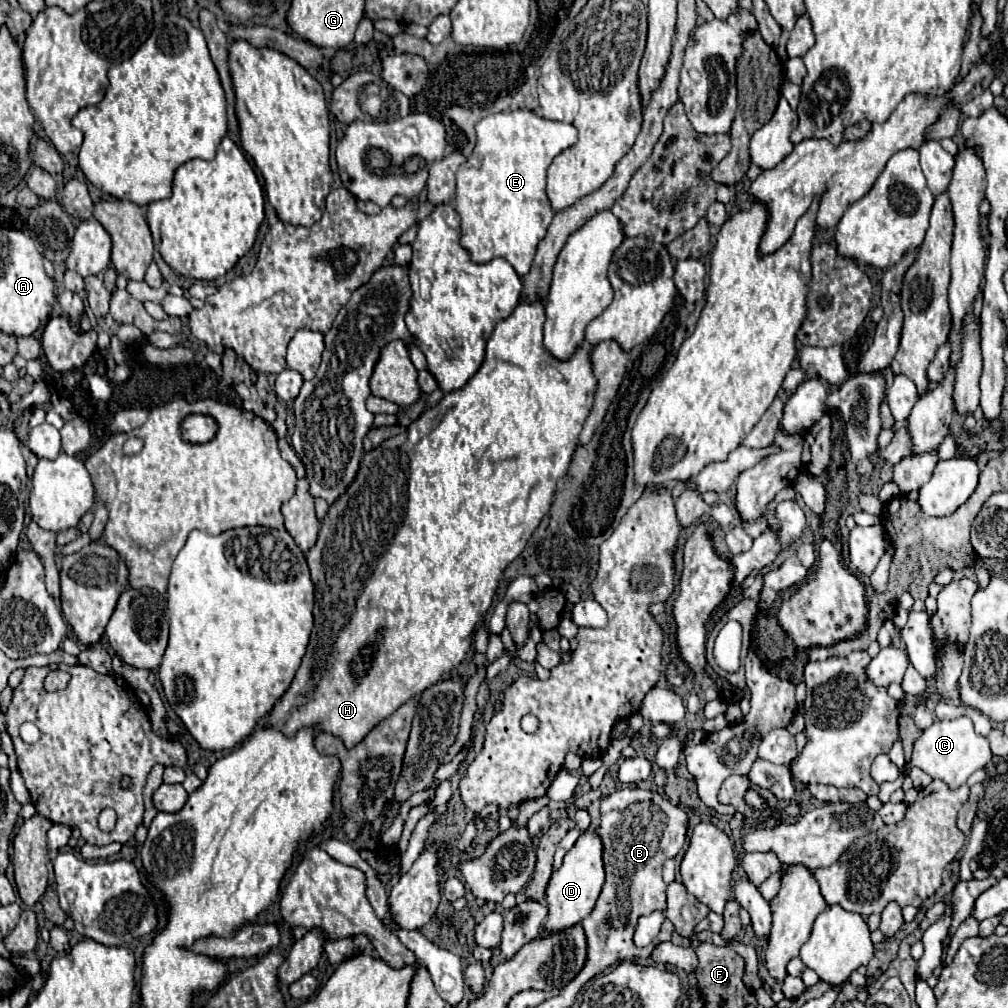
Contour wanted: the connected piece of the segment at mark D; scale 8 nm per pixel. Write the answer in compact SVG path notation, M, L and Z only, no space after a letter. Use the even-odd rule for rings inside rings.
M590 825L586 831L580 833L574 847L564 855L564 863L558 871L554 871L548 889L546 889L546 903L548 903L548 921L544 925L544 933L552 933L558 929L568 929L570 925L580 923L586 919L600 895L604 885L604 863L602 863L602 839L598 835L598 827Z

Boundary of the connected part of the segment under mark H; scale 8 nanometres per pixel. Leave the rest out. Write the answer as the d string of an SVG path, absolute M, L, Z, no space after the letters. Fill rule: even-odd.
M522 299L510 317L496 323L494 333L486 345L486 357L484 357L482 367L462 389L446 393L444 399L438 405L424 411L408 427L406 433L400 433L400 435L384 441L380 447L376 447L374 451L364 455L358 477L348 487L348 491L330 507L328 517L324 519L324 523L320 527L318 541L306 555L308 567L312 573L312 581L316 587L314 629L312 629L308 651L302 659L302 665L300 665L292 685L288 687L288 691L276 701L274 709L270 711L268 725L280 729L288 737L294 737L296 731L302 727L320 727L322 731L328 731L328 733L334 733L336 737L340 737L346 747L354 747L358 741L362 741L362 737L366 737L366 733L370 733L370 729L374 729L374 725L378 725L378 721L386 719L410 697L420 695L424 689L438 683L446 673L450 673L456 665L460 665L460 661L464 659L466 651L472 645L472 635L476 631L478 621L482 621L482 613L488 613L488 609L492 605L492 599L494 599L494 593L498 589L498 581L502 579L504 569L522 553L530 535L540 525L542 517L548 513L556 485L566 475L566 471L572 463L572 455L578 447L578 435L592 409L594 395L598 389L598 381L594 377L592 361L590 361L592 347L580 345L572 353L572 357L566 361L552 357L544 347L544 335L542 335L544 321L546 321L544 301L536 299L530 303L530 301ZM380 627L384 627L386 633L382 639L382 647L378 649L378 653L374 653L372 669L364 679L356 679L350 673L350 663L360 653L362 645L368 645L370 641L374 641L374 633Z

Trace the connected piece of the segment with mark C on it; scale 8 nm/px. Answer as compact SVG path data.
M960 717L952 721L934 721L928 729L924 729L924 733L914 743L910 766L920 767L932 779L944 781L950 789L958 789L960 785L966 783L966 779L974 771L986 767L990 759L992 759L992 751L988 739L974 733L974 725L968 717Z

